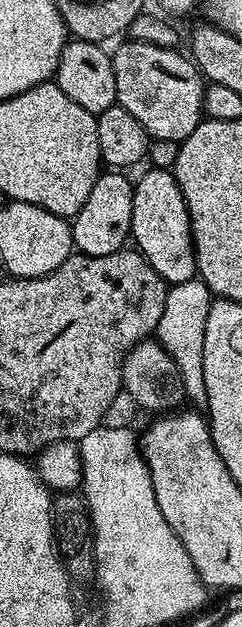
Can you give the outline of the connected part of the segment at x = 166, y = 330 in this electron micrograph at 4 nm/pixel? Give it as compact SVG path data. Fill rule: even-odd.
M200 278L174 283L167 294L163 315L160 316L155 331L156 340L177 366L184 397L188 397L191 400L190 405L201 412L208 409L207 390L203 381L203 343L207 313L210 312L212 301L213 295Z

